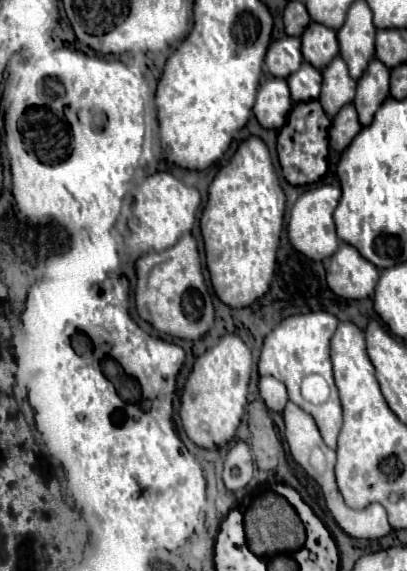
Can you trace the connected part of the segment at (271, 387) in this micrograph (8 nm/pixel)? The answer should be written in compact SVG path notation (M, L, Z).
M261 377L259 379L259 393L269 407L269 411L283 413L283 407L287 405L287 389L281 381L275 377Z

